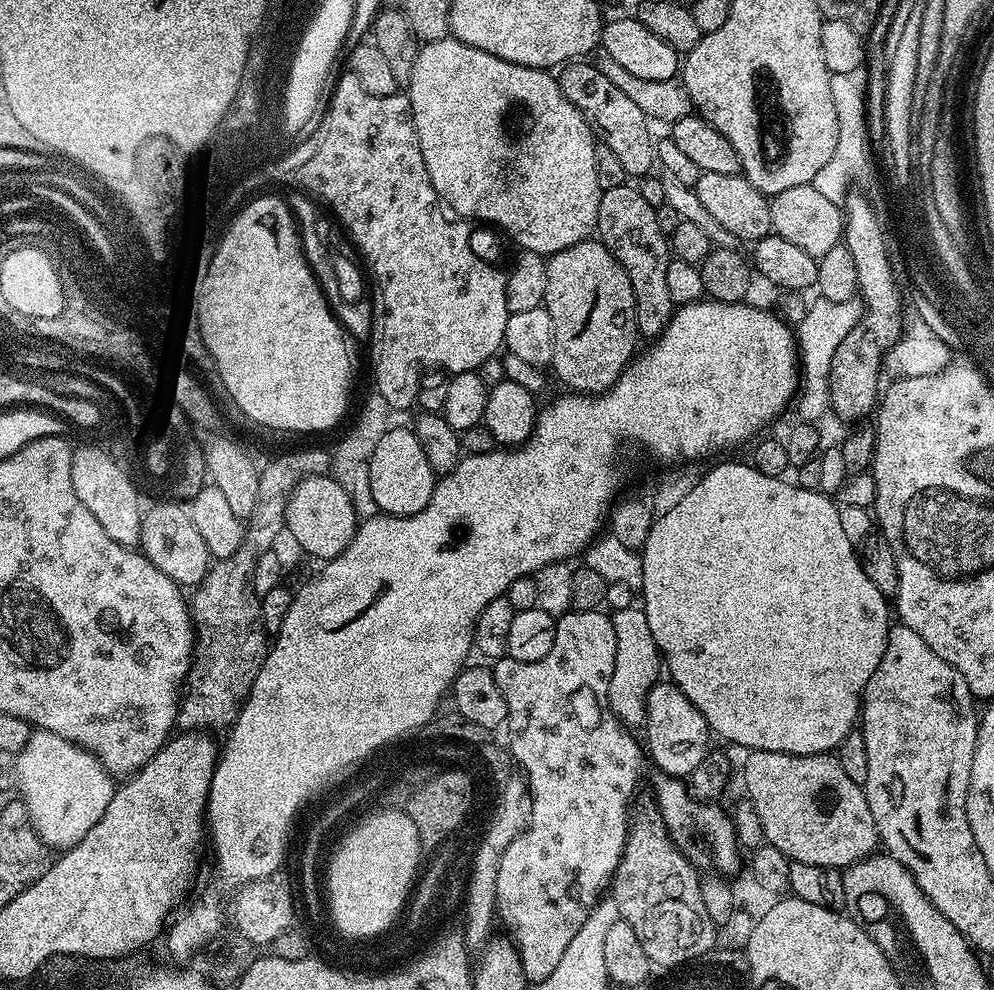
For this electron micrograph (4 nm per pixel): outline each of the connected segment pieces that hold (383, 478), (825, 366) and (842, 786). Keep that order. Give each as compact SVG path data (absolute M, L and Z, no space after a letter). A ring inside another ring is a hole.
M398 427L390 430L378 441L369 458L370 491L374 496L379 511L385 516L413 516L418 514L430 502L430 494L436 489L437 473L433 472L430 462L426 462L426 450L422 450L422 442L418 442L415 431L411 427Z
M856 298L846 302L824 300L819 303L809 306L808 313L800 320L800 332L798 328L798 363L802 373L802 383L798 389L798 404L800 400L799 419L804 422L820 422L824 415L829 415L832 395L830 394L830 382L828 379L834 362L834 354L838 350L842 338L846 338L846 334L850 334L850 330L854 330L854 326L860 323L862 315L861 301Z
M749 751L744 760L744 788L747 799L752 801L758 818L762 818L764 840L775 846L789 861L797 860L810 866L829 870L847 870L857 860L875 853L880 835L870 814L863 787L842 770L839 759L827 752L818 754L786 754L785 752Z

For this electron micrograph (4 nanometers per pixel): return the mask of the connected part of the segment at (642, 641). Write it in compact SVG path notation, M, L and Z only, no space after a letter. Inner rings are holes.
M633 606L612 612L611 618L614 638L618 638L618 654L614 654L614 674L610 674L606 707L621 724L636 730L644 722L648 691L661 679L662 657L654 642L654 634L650 634L650 625L646 622L643 607Z

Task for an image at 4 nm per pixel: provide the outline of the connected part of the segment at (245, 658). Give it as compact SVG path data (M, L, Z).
M236 552L230 558L215 561L204 575L204 581L193 592L196 593L190 596L190 611L198 629L198 639L192 671L188 674L186 687L180 697L178 724L184 730L212 730L208 728L216 728L219 724L228 726L236 719L236 713L248 697L254 678L264 661L266 633L260 622L260 597L253 588L244 588L244 552Z

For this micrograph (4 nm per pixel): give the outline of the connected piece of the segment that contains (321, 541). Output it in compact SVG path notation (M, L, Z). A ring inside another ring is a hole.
M331 475L307 476L292 491L288 498L284 515L287 535L296 539L296 544L304 552L317 556L320 562L333 560L354 538L358 527L355 506L351 502L351 494L344 489L339 481Z

